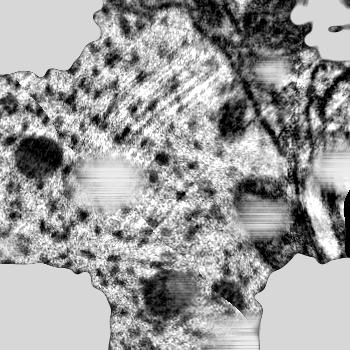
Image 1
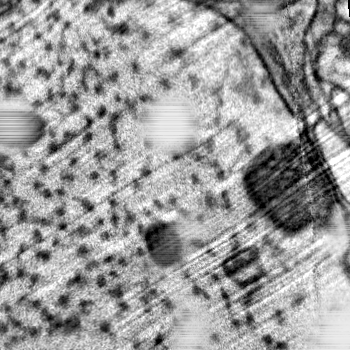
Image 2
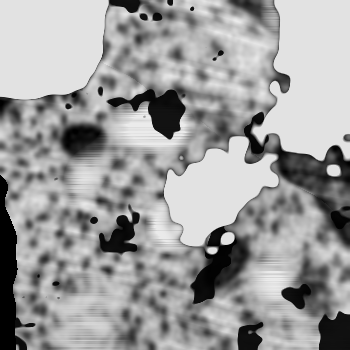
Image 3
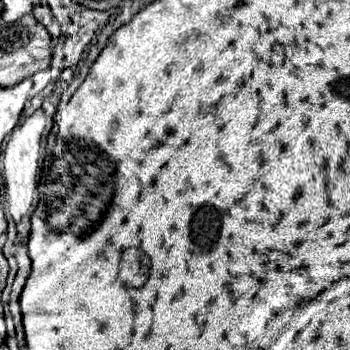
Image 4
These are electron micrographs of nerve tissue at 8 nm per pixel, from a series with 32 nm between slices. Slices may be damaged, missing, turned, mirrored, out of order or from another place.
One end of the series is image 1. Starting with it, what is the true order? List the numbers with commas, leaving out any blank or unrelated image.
1, 3, 2, 4

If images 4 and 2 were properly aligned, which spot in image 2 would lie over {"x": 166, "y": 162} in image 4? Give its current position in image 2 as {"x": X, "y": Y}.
{"x": 195, "y": 178}

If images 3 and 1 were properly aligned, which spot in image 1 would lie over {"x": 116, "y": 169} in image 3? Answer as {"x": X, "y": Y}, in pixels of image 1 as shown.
{"x": 66, "y": 196}

